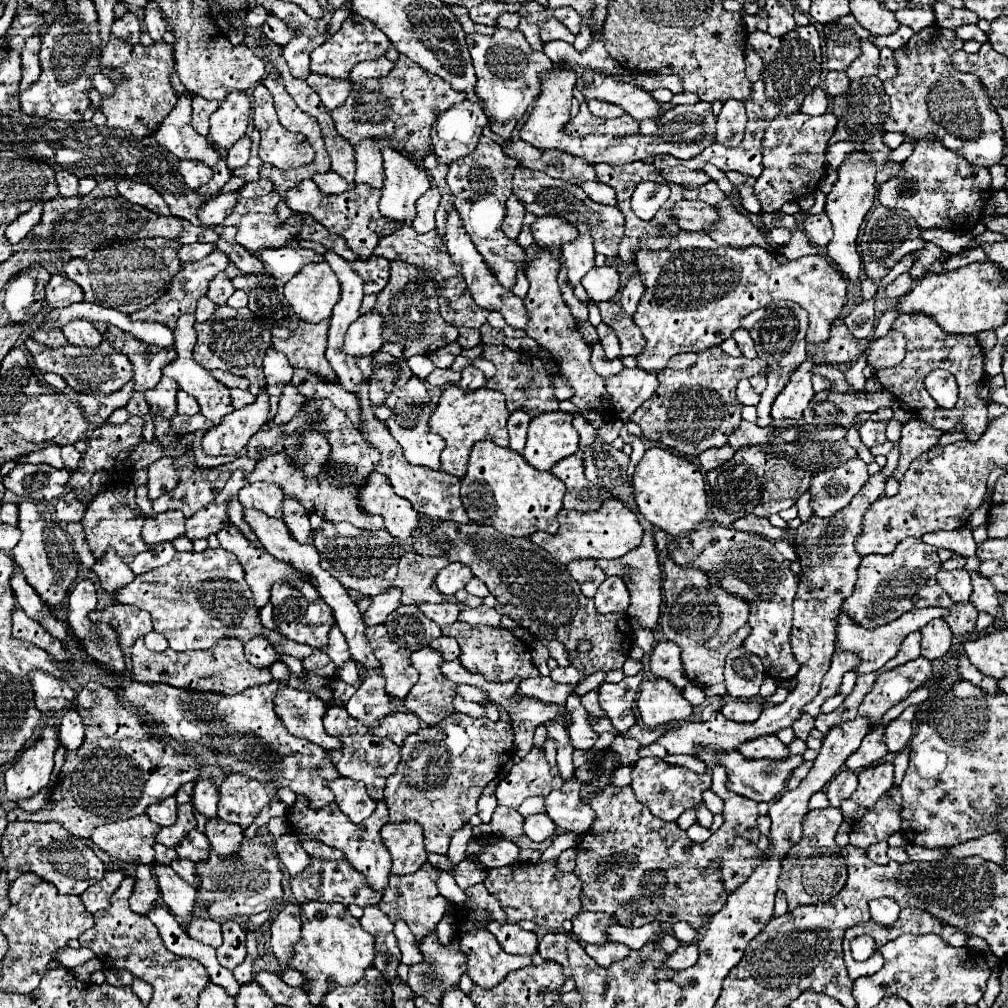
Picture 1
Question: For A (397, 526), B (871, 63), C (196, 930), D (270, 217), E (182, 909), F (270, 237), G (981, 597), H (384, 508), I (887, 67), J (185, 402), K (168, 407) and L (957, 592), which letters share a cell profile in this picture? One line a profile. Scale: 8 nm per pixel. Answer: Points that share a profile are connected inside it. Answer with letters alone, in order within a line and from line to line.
A H
B
C
D F
E
G
I
J
K
L

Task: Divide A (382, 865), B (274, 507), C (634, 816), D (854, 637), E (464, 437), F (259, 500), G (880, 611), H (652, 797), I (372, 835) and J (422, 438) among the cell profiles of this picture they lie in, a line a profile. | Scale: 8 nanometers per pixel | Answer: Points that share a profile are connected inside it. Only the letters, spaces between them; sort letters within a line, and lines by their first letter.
A I
B F
C
D
E
G
H
J

